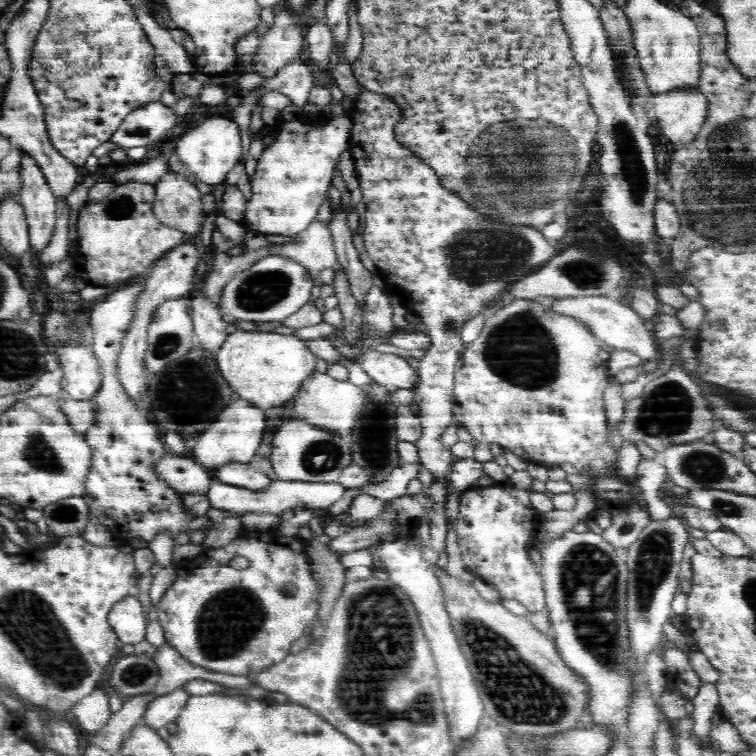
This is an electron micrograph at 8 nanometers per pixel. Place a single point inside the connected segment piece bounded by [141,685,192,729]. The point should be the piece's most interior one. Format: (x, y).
(163, 709)

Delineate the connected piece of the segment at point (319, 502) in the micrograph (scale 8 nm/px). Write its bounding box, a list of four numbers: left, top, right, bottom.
[207,479,345,515]

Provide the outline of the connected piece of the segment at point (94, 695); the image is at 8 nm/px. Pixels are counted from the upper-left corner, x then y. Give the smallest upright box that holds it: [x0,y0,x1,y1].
[70,689,110,735]

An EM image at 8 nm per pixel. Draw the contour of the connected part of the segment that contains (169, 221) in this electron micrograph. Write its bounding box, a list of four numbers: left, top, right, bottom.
[153,170,208,236]

